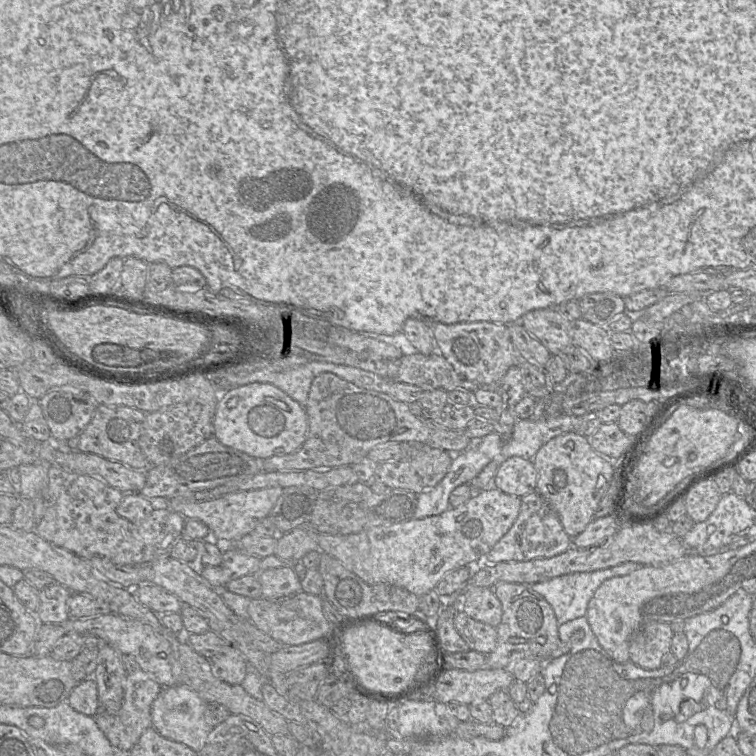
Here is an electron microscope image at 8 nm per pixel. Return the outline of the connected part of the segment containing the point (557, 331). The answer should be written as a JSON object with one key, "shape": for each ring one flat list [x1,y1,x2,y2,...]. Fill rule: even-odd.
{"shape":[[556,308,530,311,517,323,538,339,551,355,559,355,572,344,571,322]]}

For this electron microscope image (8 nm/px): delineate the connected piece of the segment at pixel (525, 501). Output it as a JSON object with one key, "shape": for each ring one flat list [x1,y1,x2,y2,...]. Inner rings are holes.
{"shape":[[534,490,521,498,520,513,510,530,485,555,485,564,529,561,551,558,572,546,572,539,565,532,559,516,551,505]]}

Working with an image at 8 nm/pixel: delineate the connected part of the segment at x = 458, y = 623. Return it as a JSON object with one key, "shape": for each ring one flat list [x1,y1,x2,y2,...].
{"shape":[[459,611,455,616,454,625,470,650,488,655,495,649,497,644,495,627,474,620,463,611]]}

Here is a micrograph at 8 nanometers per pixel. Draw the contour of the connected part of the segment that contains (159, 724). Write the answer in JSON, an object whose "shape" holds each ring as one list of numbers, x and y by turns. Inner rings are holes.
{"shape":[[183,684,164,687,151,706,152,727,163,737,182,743,199,753,212,730,205,721,207,703,191,688]]}

